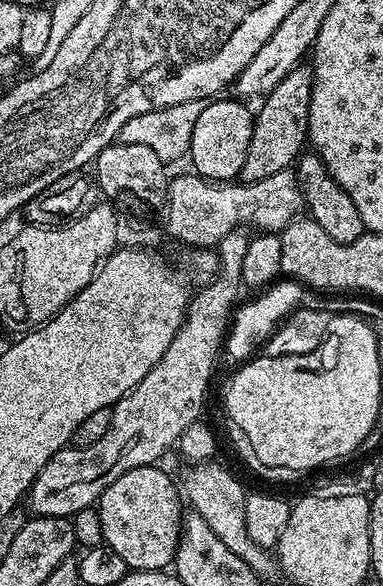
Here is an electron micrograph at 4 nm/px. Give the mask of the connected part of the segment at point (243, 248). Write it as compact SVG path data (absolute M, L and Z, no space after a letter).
M236 227L218 240L218 275L191 295L186 305L186 317L182 319L180 330L176 330L176 338L168 342L164 358L160 358L135 388L114 405L108 434L87 448L62 448L30 483L28 508L34 516L72 518L80 510L95 507L104 490L112 486L120 474L128 474L128 470L140 466L157 465L161 461L158 459L177 445L180 434L201 417L198 415L206 404L210 375L214 372L218 354L220 358L223 351L227 329L239 303L240 262L244 262L250 239L241 227Z

